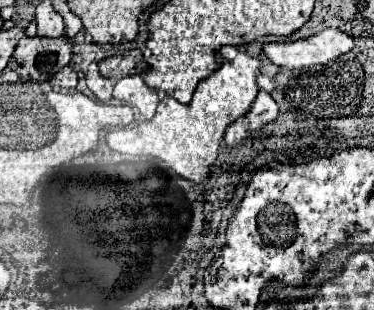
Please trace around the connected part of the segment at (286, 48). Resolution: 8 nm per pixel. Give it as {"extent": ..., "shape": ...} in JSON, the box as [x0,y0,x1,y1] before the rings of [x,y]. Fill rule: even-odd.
{"extent":[264,27,354,69],"shape":[[[328,27],[316,35],[298,41],[276,41],[264,43],[264,55],[278,67],[286,69],[302,69],[318,63],[328,63],[338,55],[350,51],[354,41],[348,33]]]}

